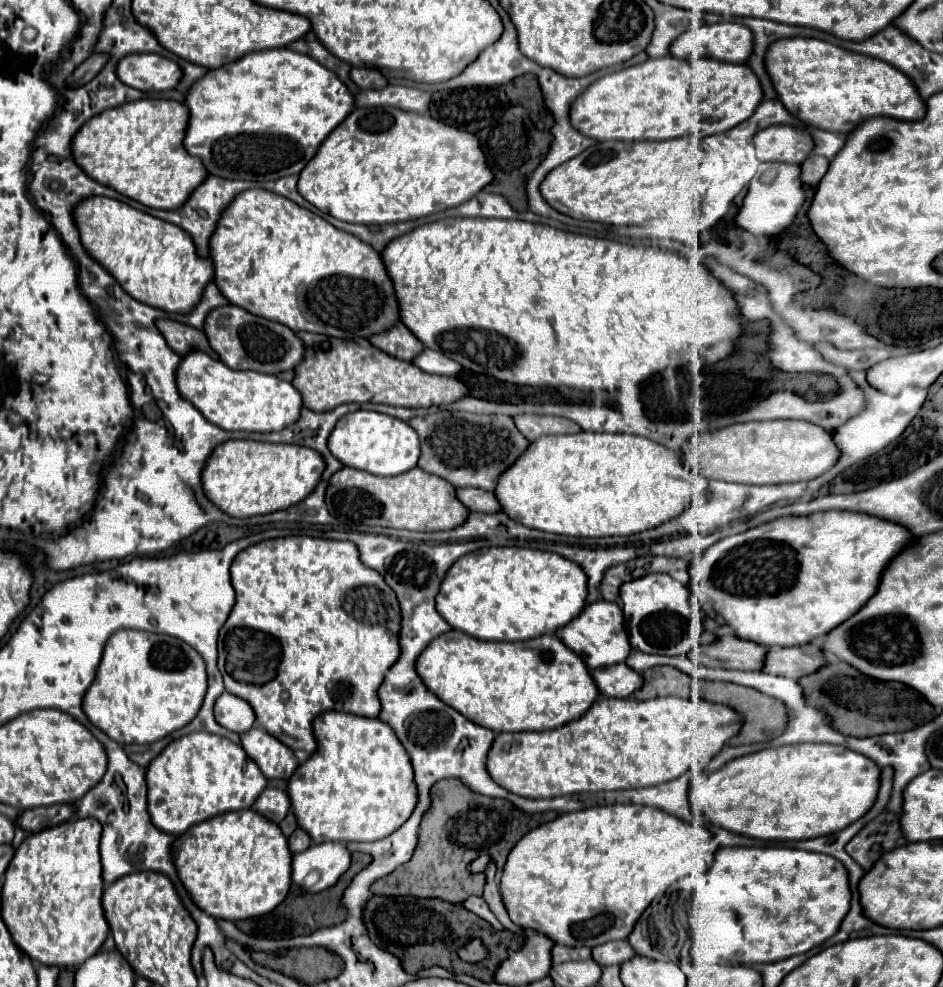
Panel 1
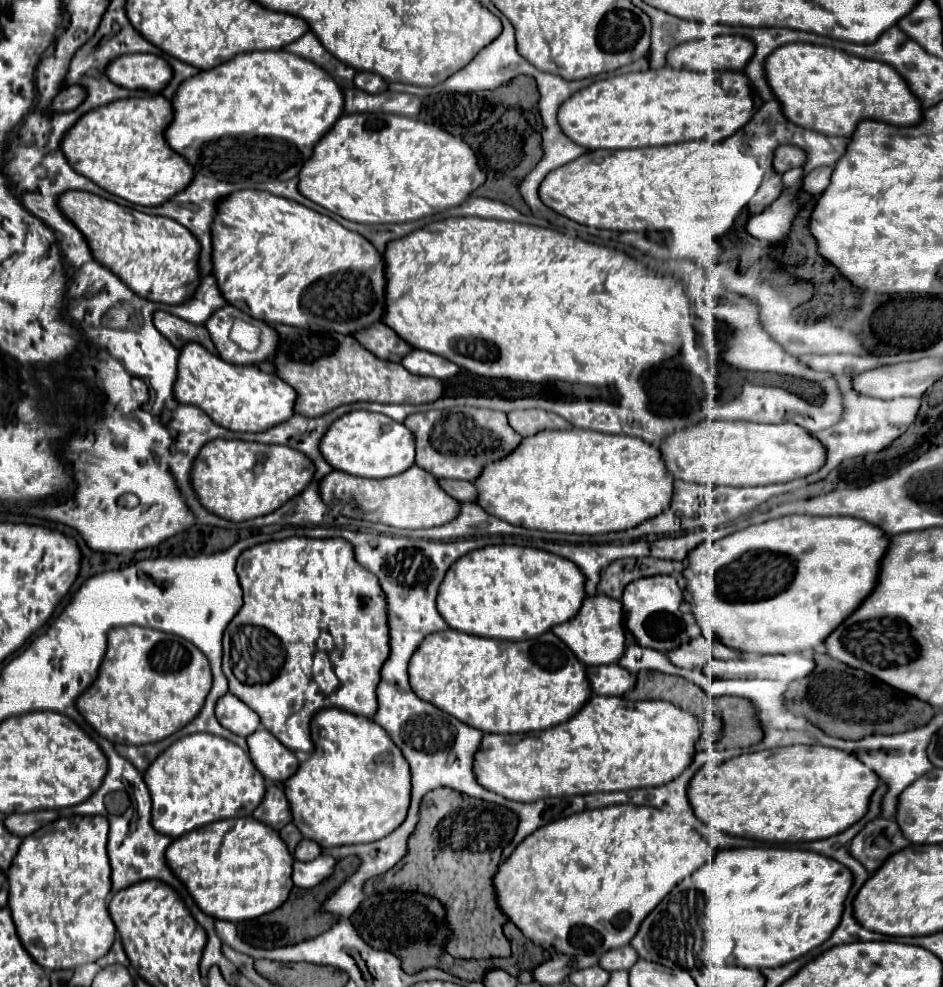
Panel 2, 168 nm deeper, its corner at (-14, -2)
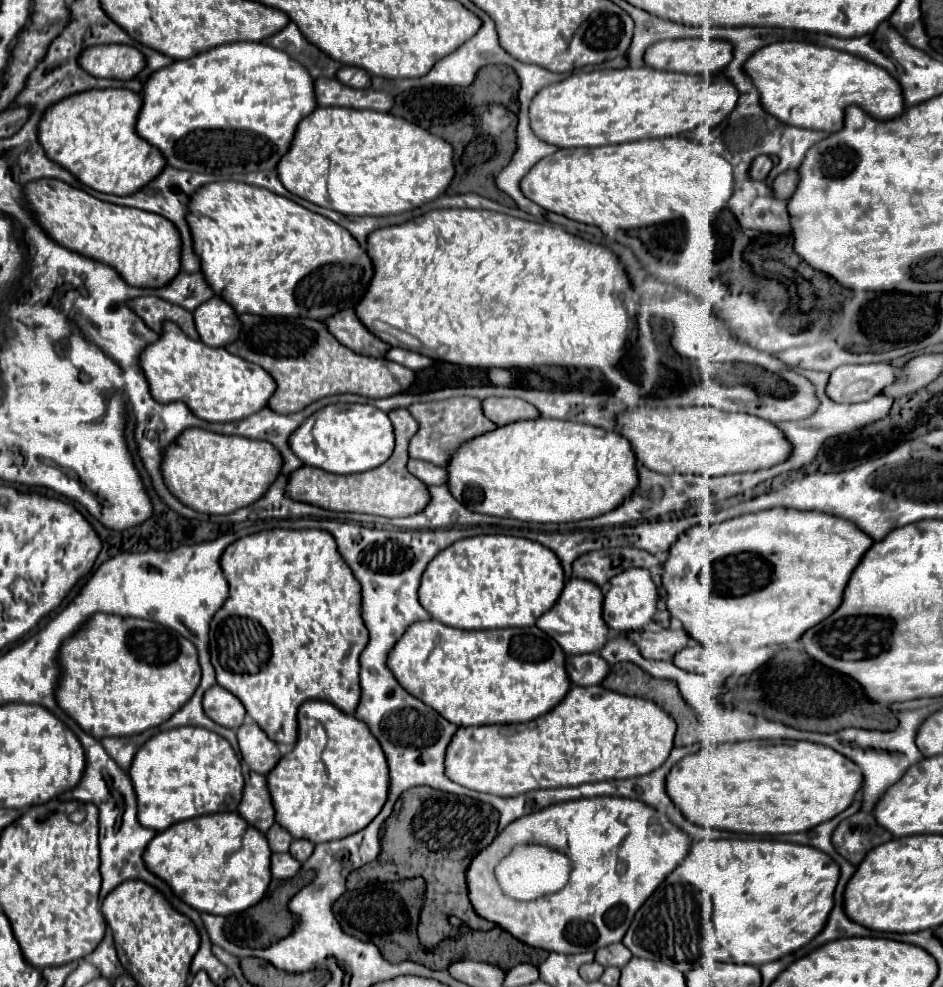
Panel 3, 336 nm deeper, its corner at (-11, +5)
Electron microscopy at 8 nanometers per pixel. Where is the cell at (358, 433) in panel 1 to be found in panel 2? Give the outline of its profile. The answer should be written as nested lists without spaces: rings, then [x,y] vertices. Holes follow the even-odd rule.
[[[351,411],[339,417],[321,439],[321,453],[333,469],[357,477],[385,479],[415,465],[415,435],[399,421],[371,411]]]

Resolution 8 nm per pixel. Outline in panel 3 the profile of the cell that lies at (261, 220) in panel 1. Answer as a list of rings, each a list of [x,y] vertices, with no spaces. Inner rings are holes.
[[[210,182],[198,188],[196,194],[190,196],[188,202],[188,214],[186,214],[186,222],[192,230],[192,242],[194,242],[194,252],[200,258],[200,272],[204,274],[208,286],[214,290],[216,296],[220,296],[222,300],[226,300],[238,314],[258,314],[258,316],[304,316],[304,318],[312,318],[312,320],[324,320],[332,314],[336,314],[342,308],[354,308],[356,302],[360,302],[360,298],[364,296],[370,280],[372,280],[372,262],[366,254],[366,250],[350,236],[348,230],[344,230],[342,226],[338,226],[336,222],[324,218],[324,216],[316,216],[314,212],[308,212],[306,208],[302,208],[300,204],[284,198],[284,196],[276,196],[274,192],[268,192],[266,188],[256,188],[250,184],[242,184],[242,182]]]

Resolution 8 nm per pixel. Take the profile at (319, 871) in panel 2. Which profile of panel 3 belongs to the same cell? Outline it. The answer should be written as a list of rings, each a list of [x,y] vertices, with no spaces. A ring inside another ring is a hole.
[[[288,852],[286,854],[272,854],[270,856],[270,872],[272,872],[272,878],[286,880],[286,878],[292,878],[298,870],[300,870],[300,862],[294,860]]]

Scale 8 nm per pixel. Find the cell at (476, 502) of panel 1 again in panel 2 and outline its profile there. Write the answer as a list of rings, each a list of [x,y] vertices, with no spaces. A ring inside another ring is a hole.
[[[441,479],[439,481],[441,487],[457,501],[461,503],[475,503],[479,497],[479,489],[475,487],[475,483],[467,483],[467,481],[453,481],[453,479]]]

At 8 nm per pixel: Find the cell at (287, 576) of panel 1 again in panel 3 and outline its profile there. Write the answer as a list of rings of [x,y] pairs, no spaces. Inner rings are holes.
[[[284,528],[262,530],[262,532],[256,532],[256,534],[250,534],[250,536],[244,536],[236,542],[232,542],[222,552],[220,566],[228,580],[230,590],[228,590],[228,598],[226,598],[224,606],[214,614],[214,618],[210,622],[210,660],[216,670],[216,682],[222,688],[228,688],[228,692],[232,692],[244,704],[246,712],[254,718],[254,722],[276,744],[278,742],[282,742],[282,744],[296,742],[296,738],[298,738],[296,712],[298,712],[298,706],[306,700],[312,700],[312,698],[326,700],[326,702],[334,704],[338,710],[342,710],[344,714],[354,714],[358,700],[360,700],[360,684],[358,684],[360,662],[358,662],[358,658],[368,642],[368,632],[366,632],[362,616],[360,616],[360,584],[356,582],[348,564],[338,556],[336,540],[332,538],[332,534],[326,530],[312,530],[312,528],[308,528],[308,530],[284,530]]]

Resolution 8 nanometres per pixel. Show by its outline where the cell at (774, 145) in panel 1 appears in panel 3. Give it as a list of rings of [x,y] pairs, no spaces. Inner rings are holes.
[[[756,156],[752,166],[750,166],[750,170],[748,170],[748,174],[750,174],[752,180],[766,180],[768,172],[772,170],[772,166],[774,164],[772,164],[770,156]]]

